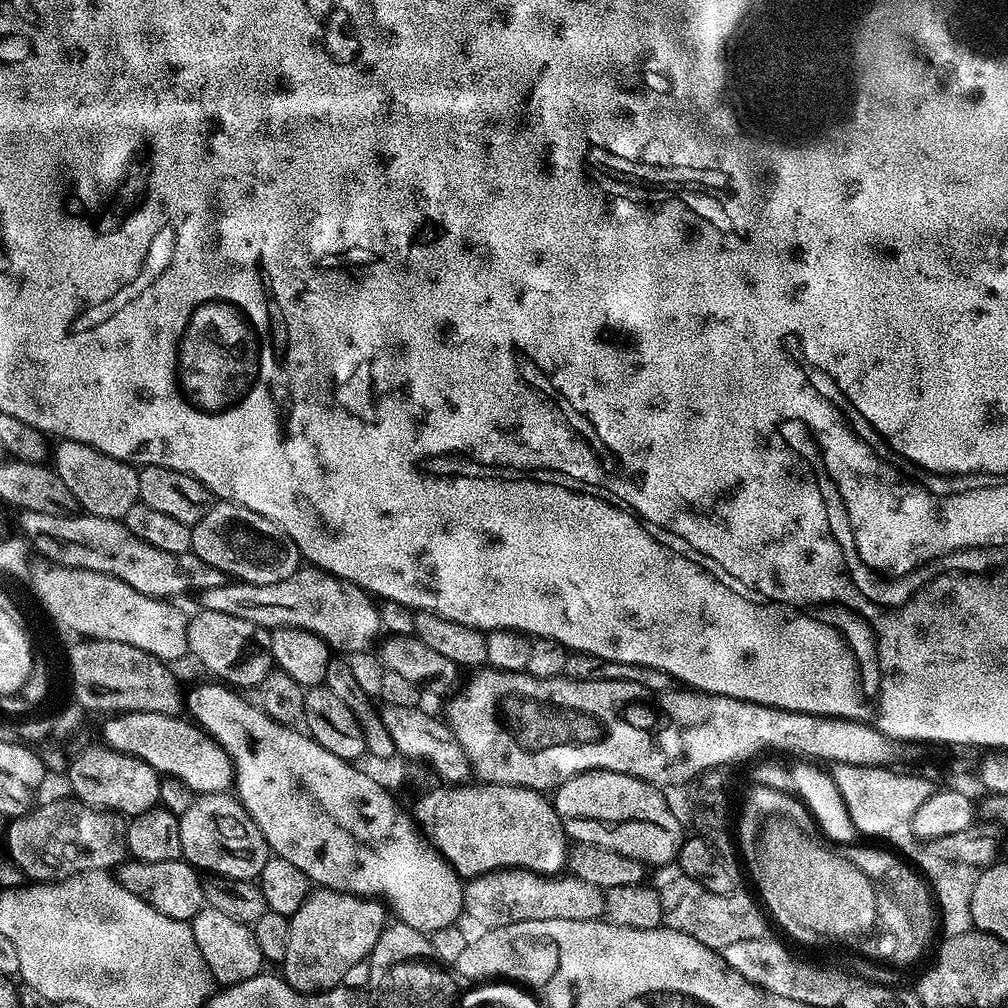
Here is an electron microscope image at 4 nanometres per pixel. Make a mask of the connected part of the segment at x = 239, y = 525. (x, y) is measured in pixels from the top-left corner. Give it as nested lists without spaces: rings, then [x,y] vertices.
[[[232,500],[213,503],[210,514],[191,525],[191,530],[192,553],[237,581],[246,584],[282,582],[302,567],[302,557],[294,538],[290,538],[278,522],[270,522],[270,518],[254,514],[254,510],[246,510],[244,504]]]

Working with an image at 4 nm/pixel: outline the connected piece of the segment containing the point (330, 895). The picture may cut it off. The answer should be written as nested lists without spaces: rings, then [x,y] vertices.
[[[332,888],[313,891],[290,917],[290,943],[282,965],[284,981],[299,992],[328,992],[343,985],[346,970],[368,959],[374,942],[386,926],[386,908],[372,898],[336,892]]]

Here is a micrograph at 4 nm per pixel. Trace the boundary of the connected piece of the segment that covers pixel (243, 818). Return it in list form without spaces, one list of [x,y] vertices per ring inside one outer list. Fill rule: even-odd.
[[[206,792],[195,797],[185,813],[179,815],[183,859],[208,874],[255,881],[266,866],[270,849],[260,827],[235,795]],[[205,868],[205,869],[204,869]]]

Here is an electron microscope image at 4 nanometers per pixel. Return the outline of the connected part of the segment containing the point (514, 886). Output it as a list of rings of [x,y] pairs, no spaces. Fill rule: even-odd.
[[[501,868],[471,877],[463,892],[464,912],[481,929],[496,929],[520,921],[590,921],[604,913],[603,889],[571,874],[551,876],[524,868]]]

